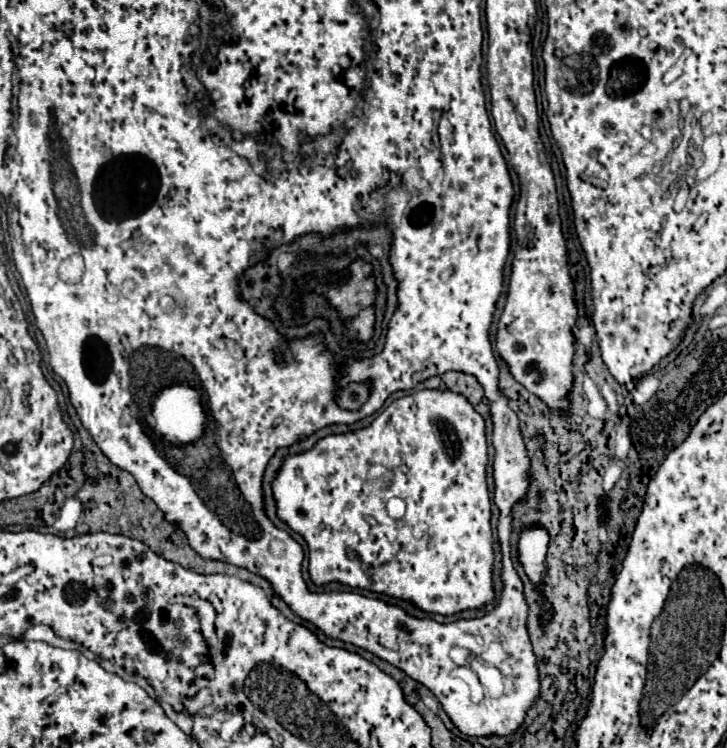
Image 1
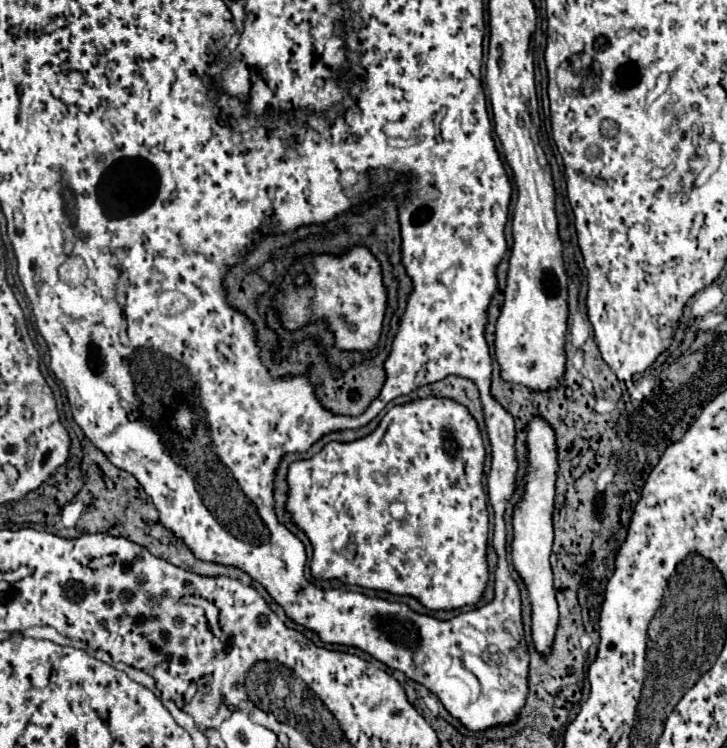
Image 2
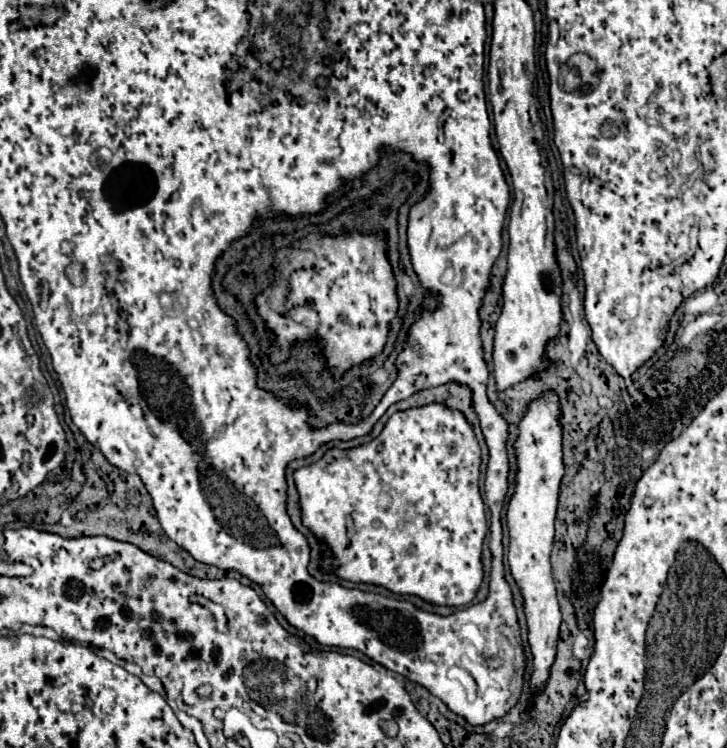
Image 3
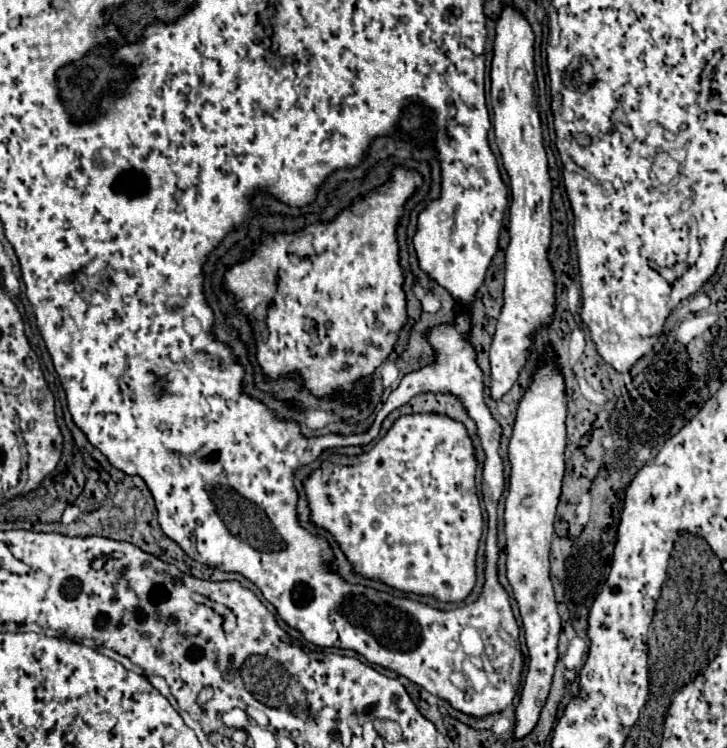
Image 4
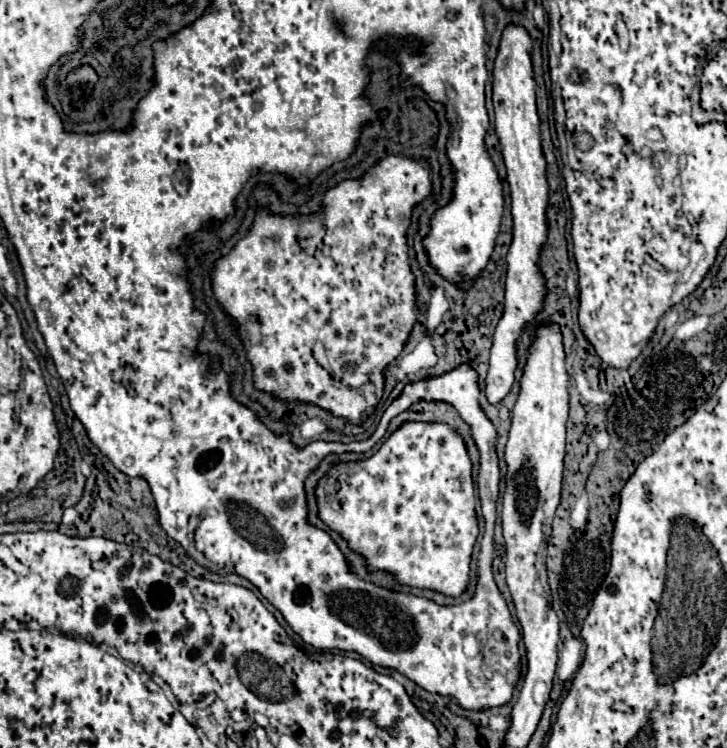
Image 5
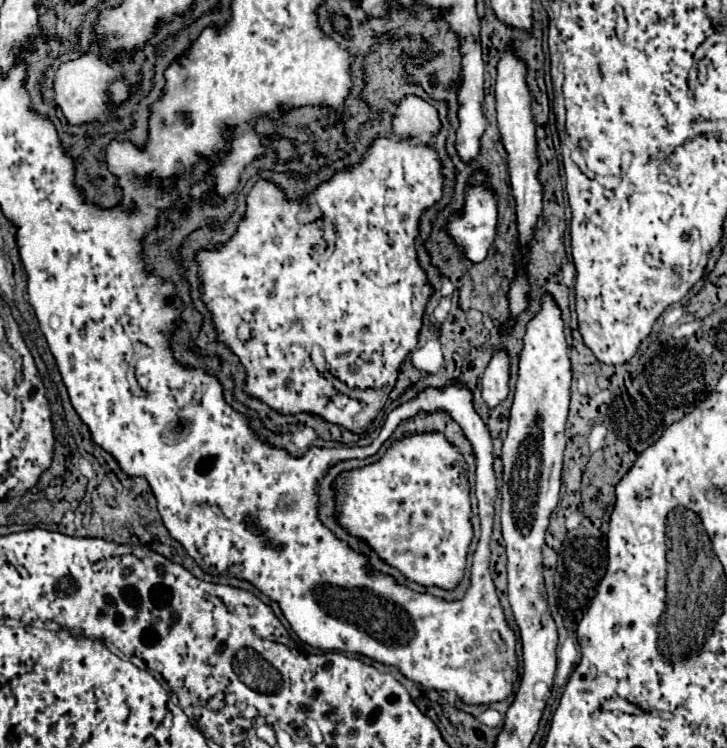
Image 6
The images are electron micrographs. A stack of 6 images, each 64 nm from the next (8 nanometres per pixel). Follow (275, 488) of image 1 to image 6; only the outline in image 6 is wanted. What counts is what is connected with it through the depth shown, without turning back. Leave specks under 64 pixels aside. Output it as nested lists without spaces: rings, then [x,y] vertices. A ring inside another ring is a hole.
[[[442,432],[406,434],[392,442],[380,460],[358,470],[342,472],[332,488],[336,488],[336,520],[352,536],[368,542],[368,546],[388,566],[400,570],[408,580],[420,586],[438,586],[454,590],[464,578],[466,554],[474,538],[470,522],[470,482],[468,464],[462,452],[446,440]]]

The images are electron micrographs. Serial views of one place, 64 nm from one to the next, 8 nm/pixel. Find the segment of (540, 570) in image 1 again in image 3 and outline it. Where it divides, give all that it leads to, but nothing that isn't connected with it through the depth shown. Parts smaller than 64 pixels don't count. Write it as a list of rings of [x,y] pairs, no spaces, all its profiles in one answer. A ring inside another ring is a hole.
[[[544,394],[528,406],[528,414],[524,414],[520,422],[520,438],[516,440],[516,454],[518,454],[518,474],[516,474],[516,490],[508,506],[508,530],[510,530],[510,548],[508,548],[508,562],[512,576],[522,590],[524,596],[524,612],[528,618],[528,642],[534,656],[534,672],[532,672],[532,690],[540,692],[548,680],[548,670],[556,656],[556,642],[558,642],[558,628],[560,628],[560,608],[556,600],[556,588],[552,584],[552,568],[550,568],[550,550],[554,544],[554,516],[558,504],[558,486],[564,476],[562,464],[562,430],[560,430],[560,406],[556,406],[556,398],[552,394]]]

